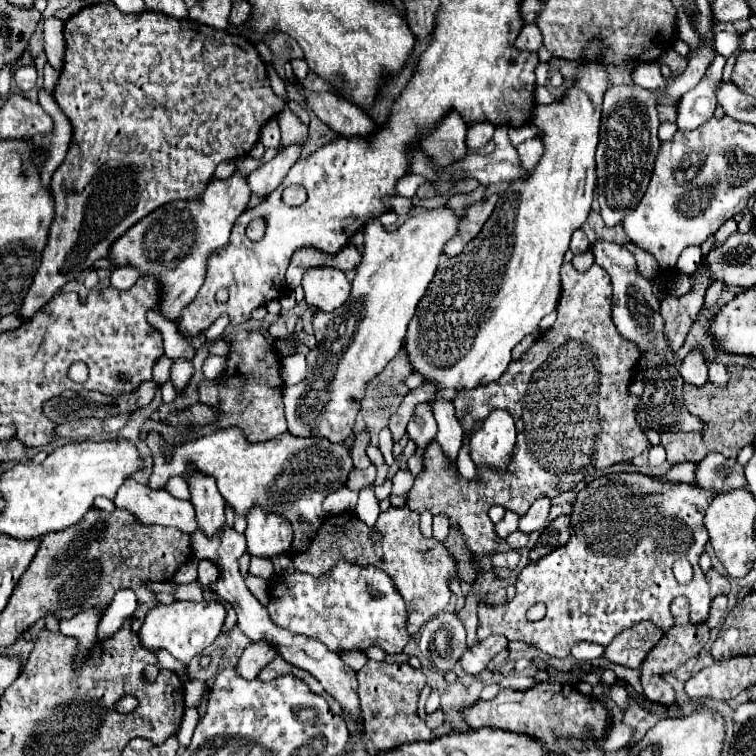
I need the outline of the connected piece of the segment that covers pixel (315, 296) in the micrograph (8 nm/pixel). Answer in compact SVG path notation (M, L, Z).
M311 267L301 279L307 305L319 307L321 311L333 311L341 307L351 293L351 285L343 271L335 267Z

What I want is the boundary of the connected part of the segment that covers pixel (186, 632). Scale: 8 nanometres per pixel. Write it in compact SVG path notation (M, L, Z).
M175 601L171 605L157 605L147 617L143 627L139 629L139 637L143 647L155 651L155 649L167 649L177 661L181 661L185 667L189 667L191 659L195 655L201 655L221 633L223 621L225 621L225 605L221 601Z

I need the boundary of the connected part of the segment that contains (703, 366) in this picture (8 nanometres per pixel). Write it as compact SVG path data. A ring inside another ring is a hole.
M695 347L679 365L679 373L687 383L693 385L703 385L707 383L707 361L703 357L703 349Z

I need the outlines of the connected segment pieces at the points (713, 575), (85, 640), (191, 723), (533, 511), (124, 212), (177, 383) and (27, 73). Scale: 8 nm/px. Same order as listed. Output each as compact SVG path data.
M709 569L705 573L705 579L709 583L711 597L715 597L715 595L727 595L729 593L729 581L723 575L719 575L715 569Z
M91 607L91 609L77 613L71 619L61 621L59 631L63 631L65 635L73 635L79 641L77 661L81 661L83 655L93 647L93 643L97 639L97 627L99 627L101 617L103 617L103 611L99 607Z
M188 708L185 710L179 731L177 731L177 739L179 739L179 743L183 747L187 747L187 743L191 741L199 719L200 717L196 708Z
M541 497L537 499L531 509L521 517L519 521L519 529L521 531L527 531L527 533L533 533L535 529L541 529L547 521L547 515L549 515L549 509L551 509L551 497Z
M113 3L83 7L79 13L75 13L73 17L67 19L67 23L63 27L63 35L65 35L63 73L61 73L59 83L53 91L53 97L73 125L73 139L71 139L71 147L69 147L65 161L57 167L57 171L53 173L53 179L51 179L51 193L55 199L55 219L51 225L49 241L43 249L41 267L39 267L39 271L33 279L33 285L31 285L27 297L21 305L21 311L19 311L23 319L31 319L31 315L35 315L35 311L39 311L39 307L43 307L43 303L47 303L59 291L61 285L75 279L75 273L79 273L79 271L91 267L95 261L107 257L111 243L119 235L123 235L131 225L135 225L139 219L143 219L145 215L149 215L151 211L155 211L157 207L161 207L165 203L171 203L177 199L197 199L199 195L203 195L209 181L213 179L215 167L223 161L235 161L235 159L249 155L261 137L263 125L267 121L275 119L285 107L285 101L271 91L265 63L263 63L261 55L257 53L253 41L247 37L241 37L241 35L231 35L227 31L213 31L213 27L203 27L201 23L191 23L191 19L181 21L181 19L173 19L169 15L155 13L155 11L123 13Z
M185 357L173 359L169 381L173 383L177 395L183 395L183 391L187 389L191 377L193 377L193 361L191 359L185 359Z
M29 65L29 67L19 67L19 69L13 73L13 77L15 77L17 87L19 87L23 93L27 93L27 91L31 91L31 89L35 87L37 71L35 71L33 65Z

